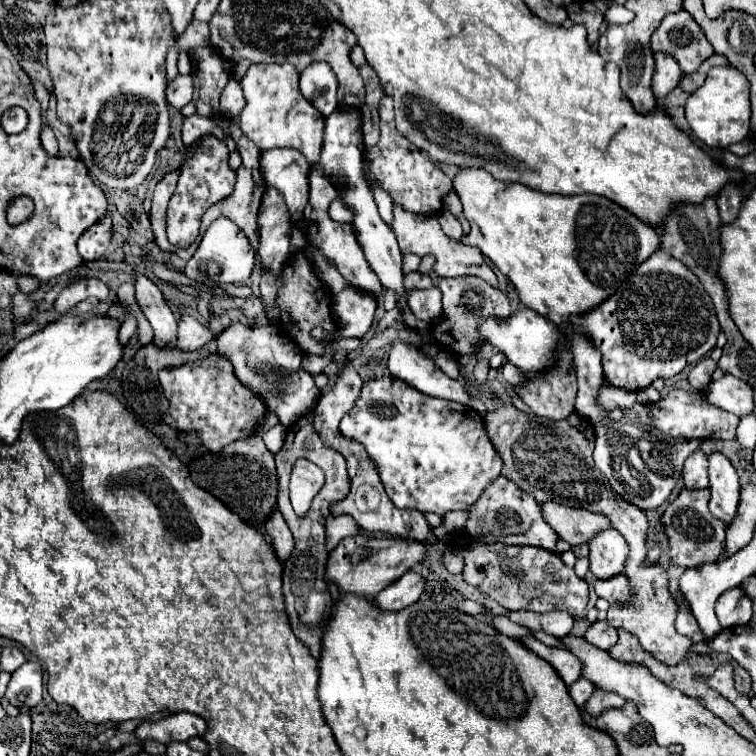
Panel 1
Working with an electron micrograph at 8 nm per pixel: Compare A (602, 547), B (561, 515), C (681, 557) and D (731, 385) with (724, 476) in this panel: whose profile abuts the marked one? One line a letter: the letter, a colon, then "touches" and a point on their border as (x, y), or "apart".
A: apart
B: apart
C: touches (711, 511)
D: apart

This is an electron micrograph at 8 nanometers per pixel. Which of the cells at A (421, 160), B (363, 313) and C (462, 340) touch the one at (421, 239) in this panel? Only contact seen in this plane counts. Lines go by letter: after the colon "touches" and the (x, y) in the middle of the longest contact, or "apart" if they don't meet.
A: touches (413, 212)
B: apart
C: touches (472, 275)

